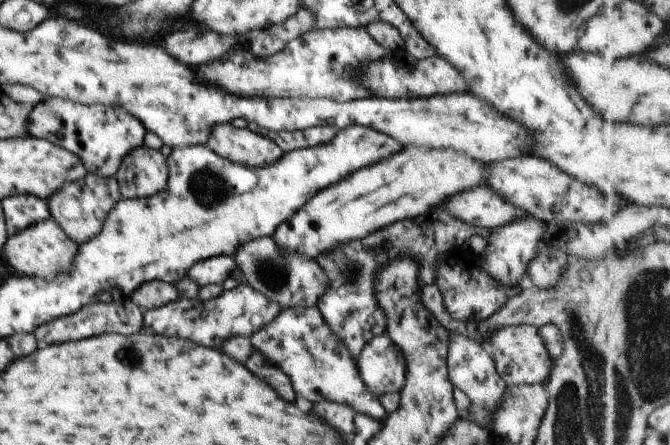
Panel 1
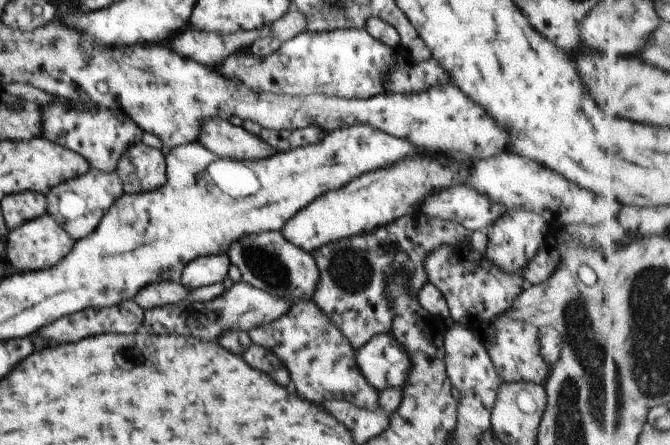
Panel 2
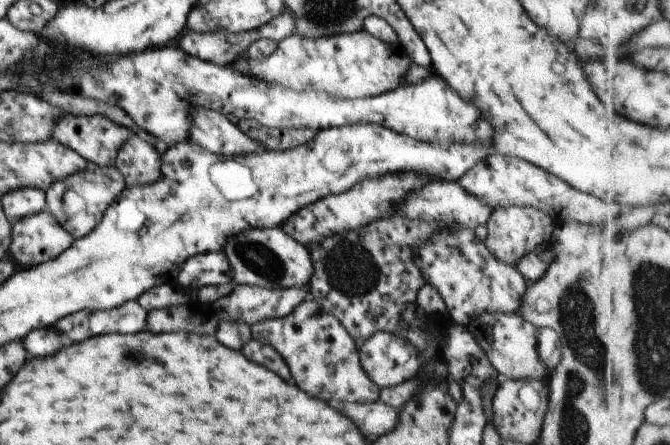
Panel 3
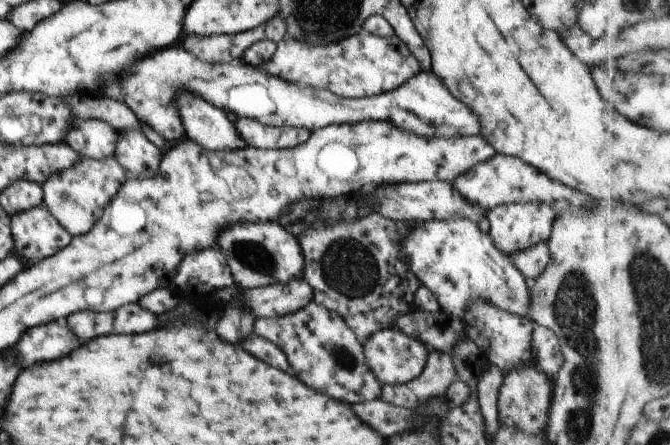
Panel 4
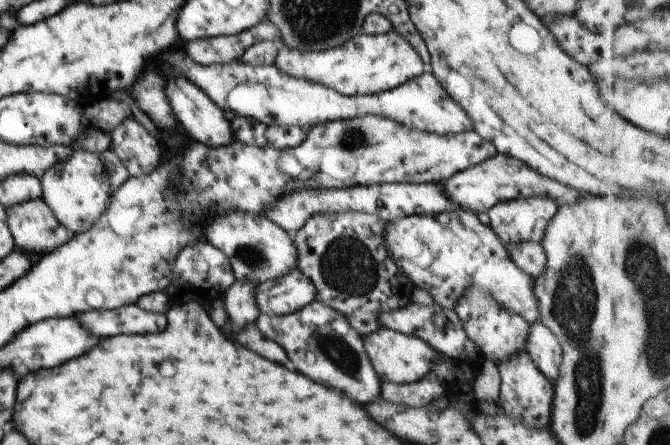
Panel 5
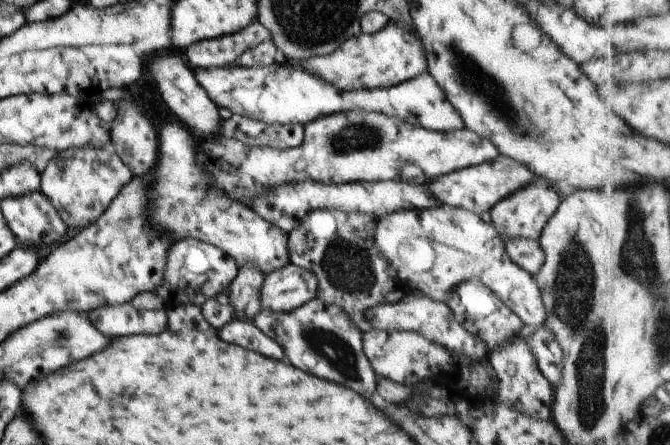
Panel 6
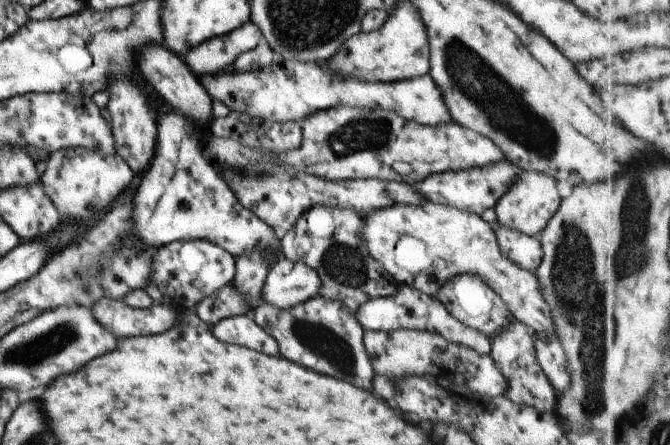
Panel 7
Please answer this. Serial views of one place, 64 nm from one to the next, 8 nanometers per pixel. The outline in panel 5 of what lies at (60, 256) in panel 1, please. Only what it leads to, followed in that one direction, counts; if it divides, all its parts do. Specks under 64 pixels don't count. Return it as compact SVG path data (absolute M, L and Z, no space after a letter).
M42 198L8 206L5 211L16 249L32 254L34 258L60 248L72 236Z

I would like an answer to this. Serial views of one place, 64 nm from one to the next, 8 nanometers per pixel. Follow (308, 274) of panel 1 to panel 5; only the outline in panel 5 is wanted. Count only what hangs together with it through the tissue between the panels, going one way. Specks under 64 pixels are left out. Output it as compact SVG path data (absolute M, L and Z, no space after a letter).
M240 210L218 214L214 220L210 220L210 224L206 224L206 240L230 260L236 280L252 280L254 284L260 285L297 268L298 252L292 234L261 215L242 214Z

